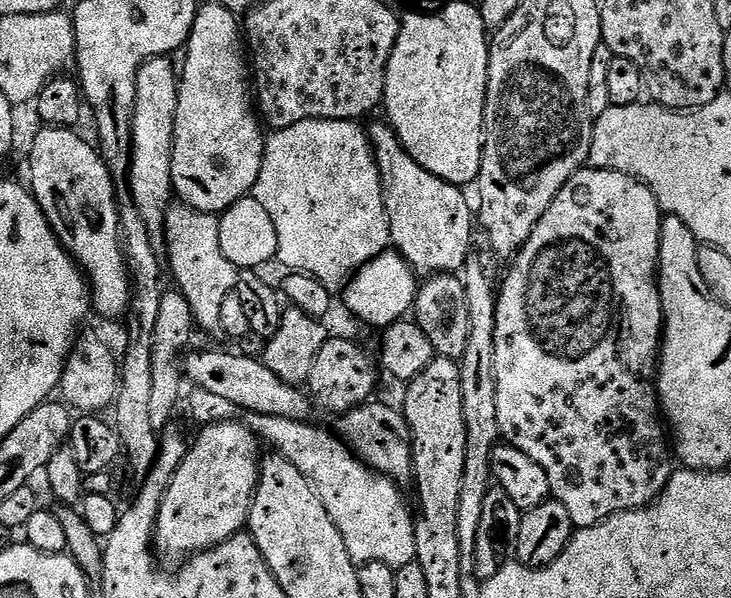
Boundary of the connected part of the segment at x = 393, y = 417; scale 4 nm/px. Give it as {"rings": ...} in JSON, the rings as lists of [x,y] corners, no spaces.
{"rings":[[[369,402],[355,408],[354,411],[339,417],[339,435],[345,444],[364,461],[368,467],[387,476],[389,480],[411,481],[414,476],[412,463],[412,438],[408,430],[408,422],[399,411],[387,408],[384,404]]]}

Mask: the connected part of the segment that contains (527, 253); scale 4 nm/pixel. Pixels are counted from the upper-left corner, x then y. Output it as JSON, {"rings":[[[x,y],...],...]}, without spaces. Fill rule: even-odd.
{"rings":[[[585,166],[570,178],[558,198],[554,198],[550,210],[546,210],[527,243],[516,254],[512,270],[504,280],[504,288],[502,284],[502,295],[496,302],[496,347],[499,349],[496,353],[497,420],[500,435],[511,447],[522,450],[522,454],[534,458],[534,462],[546,470],[552,483],[552,496],[570,510],[570,518],[577,529],[592,528],[619,512],[648,507],[672,480],[674,452],[670,447],[669,429],[662,419],[658,395],[658,361],[664,335],[664,307],[658,279],[661,221],[660,202],[641,180],[608,168]]]}

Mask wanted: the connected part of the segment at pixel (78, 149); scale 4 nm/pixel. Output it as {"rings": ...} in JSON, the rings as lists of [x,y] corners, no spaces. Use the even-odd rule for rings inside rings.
{"rings":[[[71,128],[39,129],[36,141],[32,144],[32,184],[30,191],[36,197],[38,206],[44,211],[53,234],[60,239],[60,244],[68,255],[86,273],[90,285],[90,295],[95,311],[104,316],[120,316],[129,311],[134,295],[134,285],[128,271],[128,257],[124,254],[124,241],[120,235],[120,209],[116,204],[116,186],[114,177],[108,171],[103,156],[95,147],[92,148],[79,136],[79,131]]]}

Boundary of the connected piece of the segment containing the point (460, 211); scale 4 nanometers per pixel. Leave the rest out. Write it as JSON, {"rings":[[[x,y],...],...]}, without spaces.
{"rings":[[[387,122],[376,124],[367,129],[368,139],[372,141],[372,153],[376,156],[376,165],[384,182],[384,205],[388,211],[388,225],[392,235],[391,247],[403,256],[413,271],[424,278],[435,278],[441,274],[456,274],[470,259],[468,252],[472,248],[472,224],[474,228],[474,208],[468,205],[461,189],[448,184],[442,178],[430,174],[400,144],[400,139]]]}

